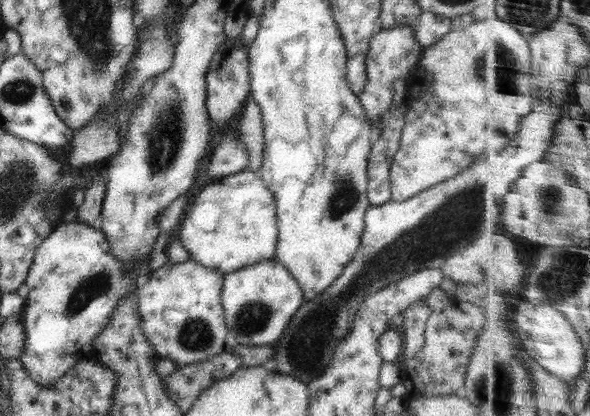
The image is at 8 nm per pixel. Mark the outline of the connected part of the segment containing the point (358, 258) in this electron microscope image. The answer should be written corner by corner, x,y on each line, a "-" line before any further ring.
537,100
533,113
523,119
518,137
505,150
479,155
457,176
407,200
369,206
364,216
361,246
331,286
318,297
305,300
291,317
279,340
273,343
272,370
309,384
330,365
335,349
351,330
365,297
405,276
443,268
449,256
479,234
505,232
512,236
502,222
506,196
527,166
544,159
553,144
563,110
557,102

